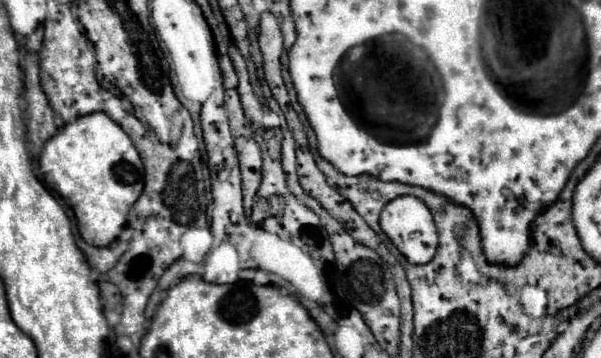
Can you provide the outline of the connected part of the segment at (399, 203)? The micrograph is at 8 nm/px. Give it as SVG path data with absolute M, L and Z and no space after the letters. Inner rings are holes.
M401 195L401 197L391 199L381 209L379 225L387 233L387 237L397 245L397 249L409 259L409 263L429 263L433 259L433 255L437 251L437 245L439 245L439 239L437 239L437 229L435 229L433 215L421 199L411 197L411 195Z

